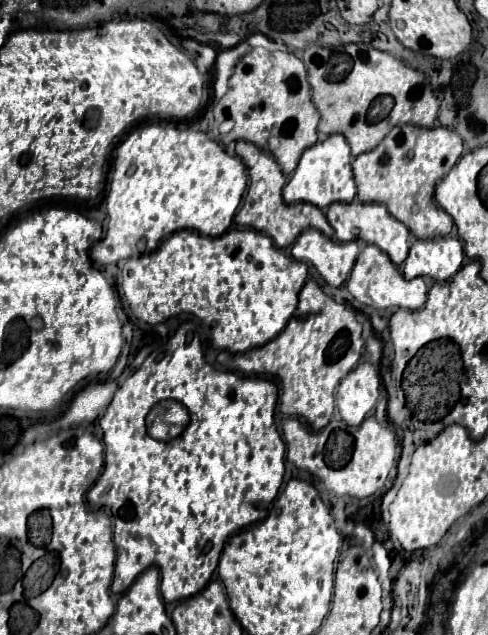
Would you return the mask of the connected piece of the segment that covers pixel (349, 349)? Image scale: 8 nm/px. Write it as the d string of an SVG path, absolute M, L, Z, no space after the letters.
M310 280L300 292L300 302L292 320L278 338L244 354L220 352L218 362L222 368L232 372L270 376L278 380L280 412L298 416L312 430L320 430L330 422L334 412L334 390L340 380L358 364L362 346L362 326L358 324L354 310L336 304L316 282Z

